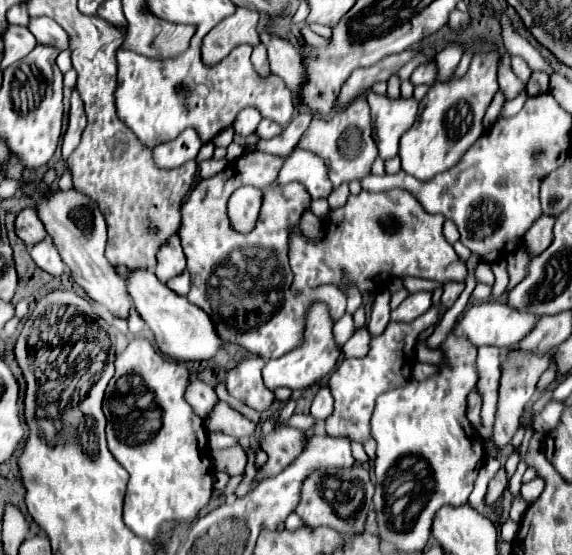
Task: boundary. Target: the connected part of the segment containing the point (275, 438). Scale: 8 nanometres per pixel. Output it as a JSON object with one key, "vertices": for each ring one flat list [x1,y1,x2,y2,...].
{"vertices":[[290,426,274,428,270,434,262,436,258,444,260,444,260,450,264,450,268,454,268,460,256,472,256,478,252,480,252,488,258,486,262,480,268,480,268,478,280,474,302,452,304,434]]}

